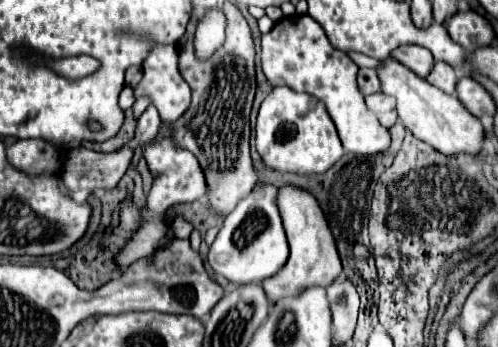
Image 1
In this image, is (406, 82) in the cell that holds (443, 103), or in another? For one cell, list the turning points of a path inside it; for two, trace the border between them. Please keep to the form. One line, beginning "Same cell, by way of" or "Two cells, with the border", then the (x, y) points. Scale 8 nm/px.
Same cell, by way of (425, 94)

